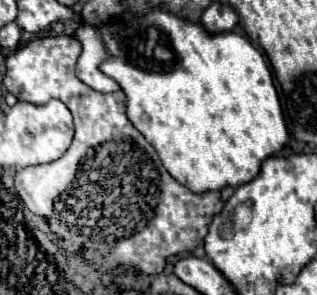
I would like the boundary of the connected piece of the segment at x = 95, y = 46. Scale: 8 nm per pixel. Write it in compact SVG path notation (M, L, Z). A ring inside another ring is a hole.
M82 24L76 38L82 42L84 48L76 64L76 76L96 92L118 90L118 84L100 70L100 64L106 60L106 50L98 32L90 24Z

